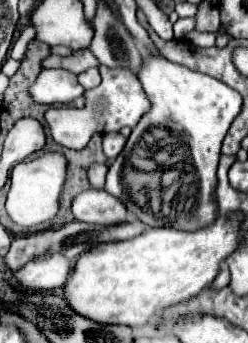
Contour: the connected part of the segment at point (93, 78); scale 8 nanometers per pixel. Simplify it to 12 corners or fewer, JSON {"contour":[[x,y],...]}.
{"contour":[[97,67],[78,75],[85,90],[98,86],[101,76]]}

